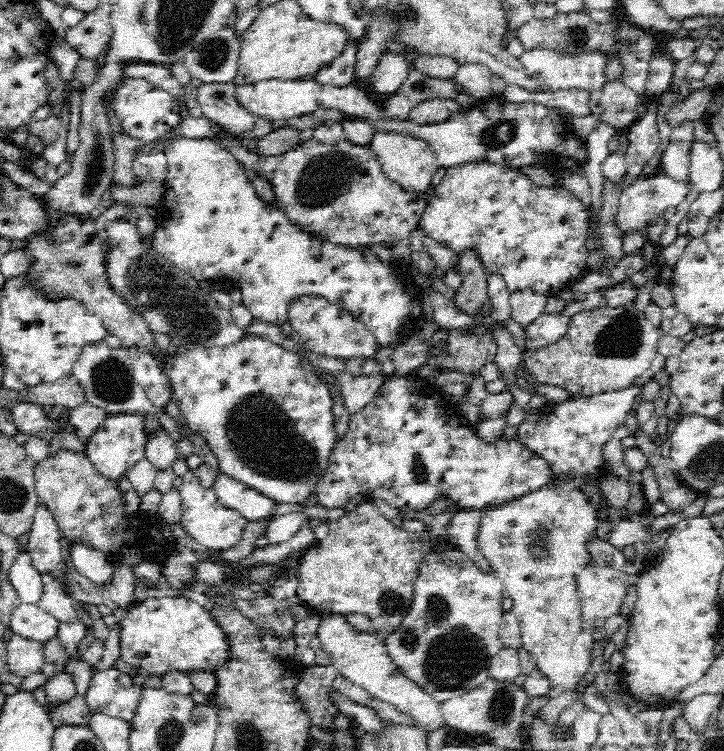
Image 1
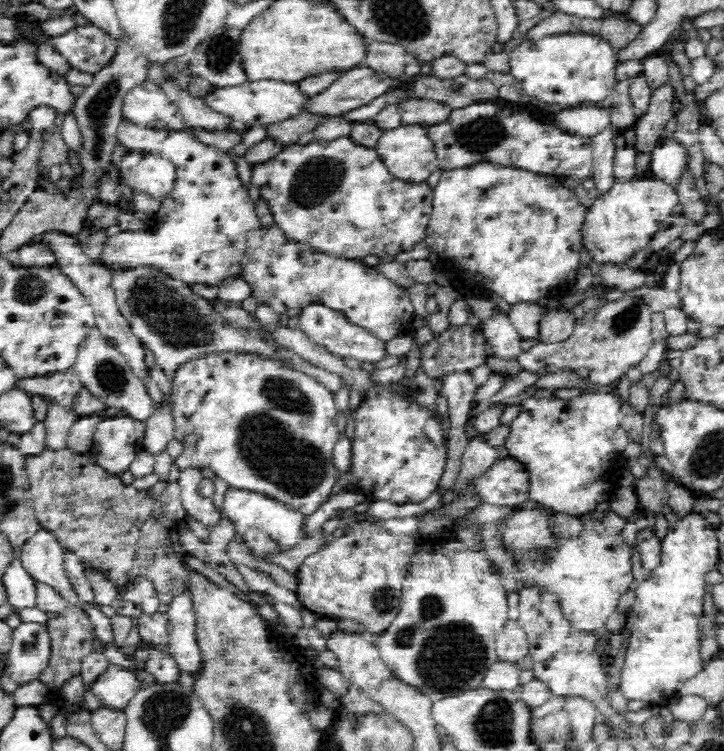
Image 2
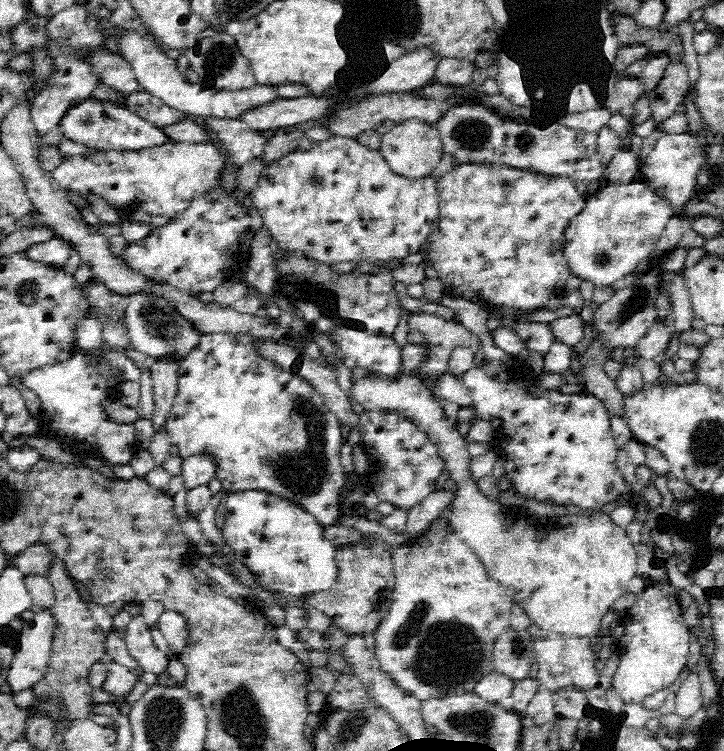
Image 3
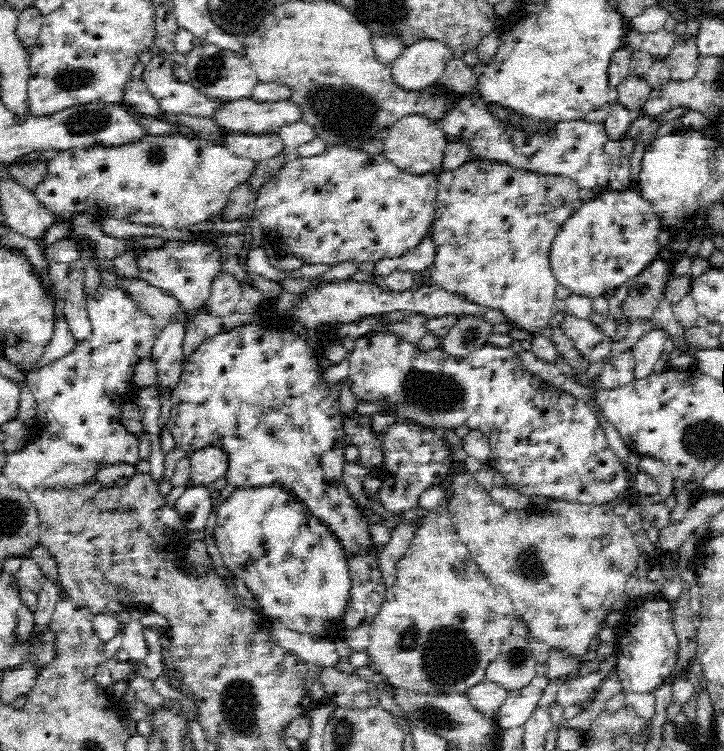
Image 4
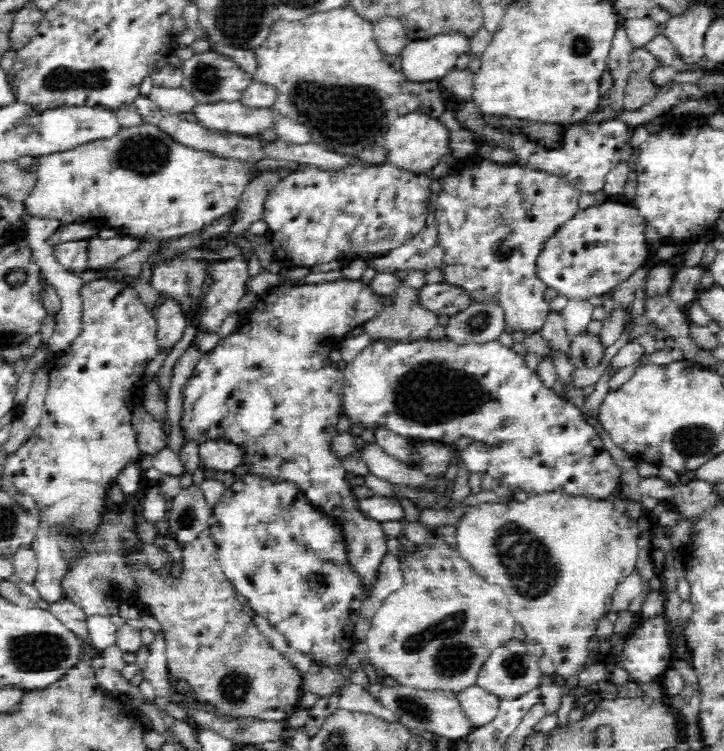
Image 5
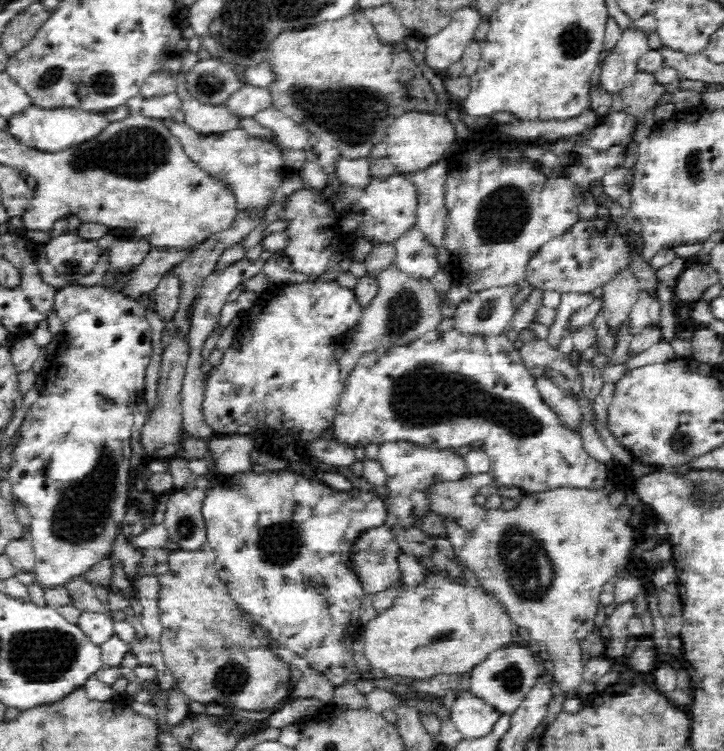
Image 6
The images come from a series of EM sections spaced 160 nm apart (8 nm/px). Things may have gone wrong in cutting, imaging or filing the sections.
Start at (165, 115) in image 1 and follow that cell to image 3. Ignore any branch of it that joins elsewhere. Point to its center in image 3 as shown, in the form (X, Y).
(153, 110)

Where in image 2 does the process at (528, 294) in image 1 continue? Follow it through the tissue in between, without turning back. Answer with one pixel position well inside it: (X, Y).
(526, 317)

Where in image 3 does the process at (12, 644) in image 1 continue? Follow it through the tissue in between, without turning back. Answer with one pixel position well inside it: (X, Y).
(30, 660)

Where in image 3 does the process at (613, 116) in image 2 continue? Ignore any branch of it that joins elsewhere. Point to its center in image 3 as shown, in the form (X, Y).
(628, 91)

